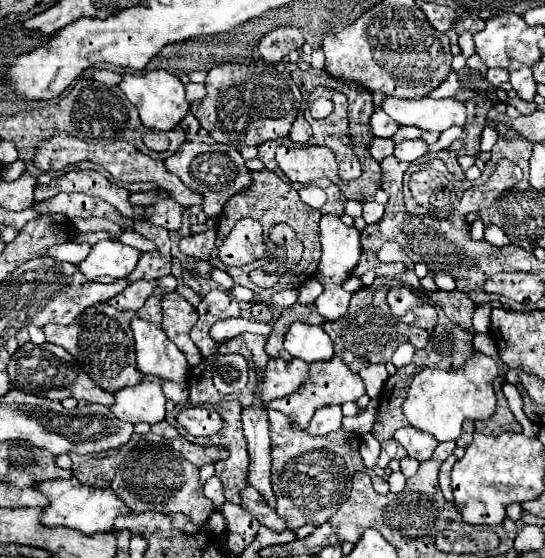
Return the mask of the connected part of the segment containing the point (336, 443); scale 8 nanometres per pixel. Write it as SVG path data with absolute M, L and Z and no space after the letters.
M269 408L269 424L271 424L271 482L277 498L277 512L285 520L291 520L291 528L301 528L305 524L321 526L339 510L339 504L347 500L351 492L351 480L347 480L353 472L365 470L365 464L359 454L361 436L351 430L331 432L327 436L311 436L307 430L299 430L293 426L291 418L281 410Z

